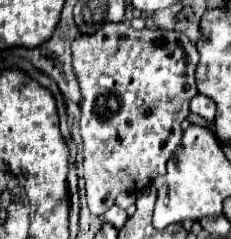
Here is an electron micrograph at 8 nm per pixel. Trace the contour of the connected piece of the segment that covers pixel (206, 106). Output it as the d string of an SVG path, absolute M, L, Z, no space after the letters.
M197 94L193 100L191 100L191 112L203 116L209 124L213 124L215 120L215 102L203 94Z

